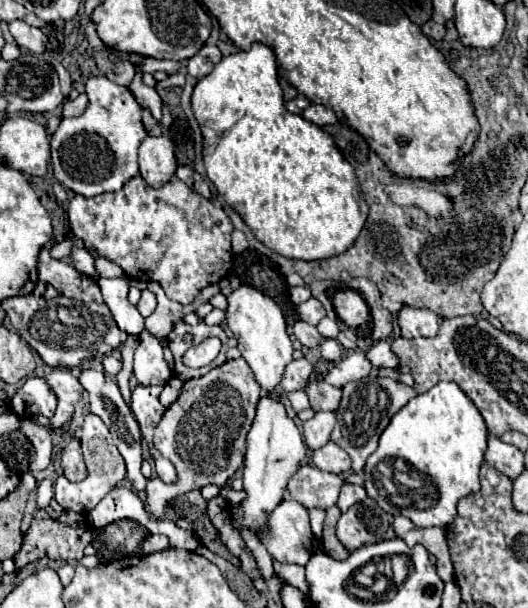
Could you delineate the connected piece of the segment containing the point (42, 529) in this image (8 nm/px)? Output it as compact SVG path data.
M34 518L24 534L22 548L16 558L16 566L24 568L28 562L50 558L50 560L80 560L84 548L92 542L92 530L88 522L68 526L52 518Z

